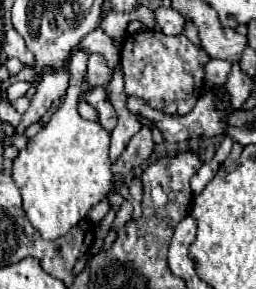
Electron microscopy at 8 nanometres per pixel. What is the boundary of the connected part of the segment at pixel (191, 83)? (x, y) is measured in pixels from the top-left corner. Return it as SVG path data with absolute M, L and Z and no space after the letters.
M139 31L127 35L121 47L121 67L125 93L135 95L157 111L183 116L189 113L203 93L203 65L209 55L195 47L185 35L167 37L159 31Z

